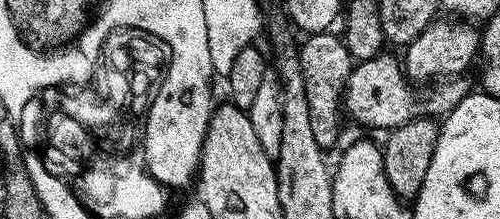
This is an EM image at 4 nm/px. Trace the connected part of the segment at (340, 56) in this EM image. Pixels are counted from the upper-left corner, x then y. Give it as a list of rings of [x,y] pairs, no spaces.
[[[334,31],[311,33],[305,40],[306,42],[301,42],[298,51],[298,62],[304,75],[304,95],[308,95],[308,116],[312,136],[322,150],[330,151],[342,133],[346,80],[350,78],[356,62],[351,57],[345,40],[339,34],[337,37]]]

